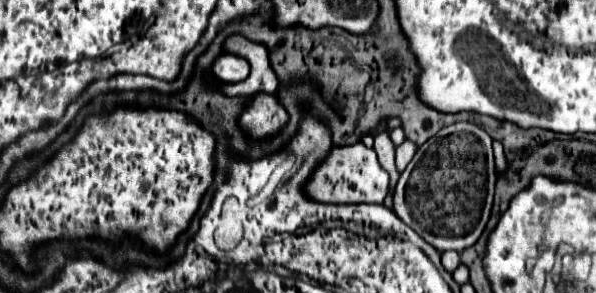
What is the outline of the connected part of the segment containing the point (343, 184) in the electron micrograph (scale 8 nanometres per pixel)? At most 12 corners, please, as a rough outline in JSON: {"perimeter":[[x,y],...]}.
{"perimeter":[[365,144],[335,146],[305,190],[319,202],[381,204],[389,172]]}

